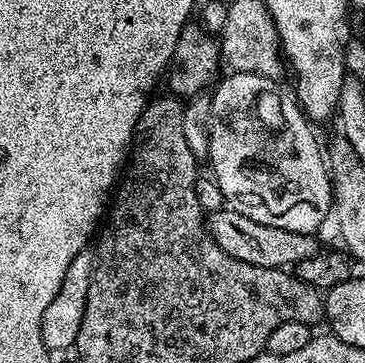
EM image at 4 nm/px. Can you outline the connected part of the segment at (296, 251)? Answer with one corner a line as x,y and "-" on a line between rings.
231,208
217,210
207,218
209,235
227,252
227,256
235,256
235,260
243,260
247,264
255,264
259,268
296,268
303,260
311,260
311,256
319,253
317,234
303,232
287,232
287,228
271,228
271,224
259,224
251,220
251,216
243,216

